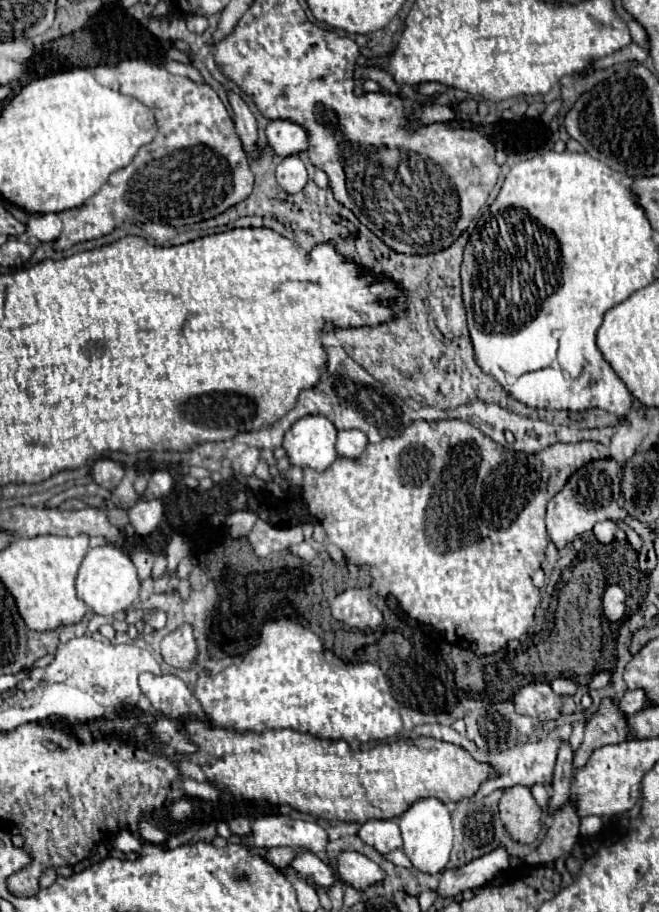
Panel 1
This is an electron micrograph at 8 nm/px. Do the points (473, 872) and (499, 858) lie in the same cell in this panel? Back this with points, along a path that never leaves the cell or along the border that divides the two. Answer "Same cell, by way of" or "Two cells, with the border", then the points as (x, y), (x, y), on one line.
Same cell, by way of (488, 863)

